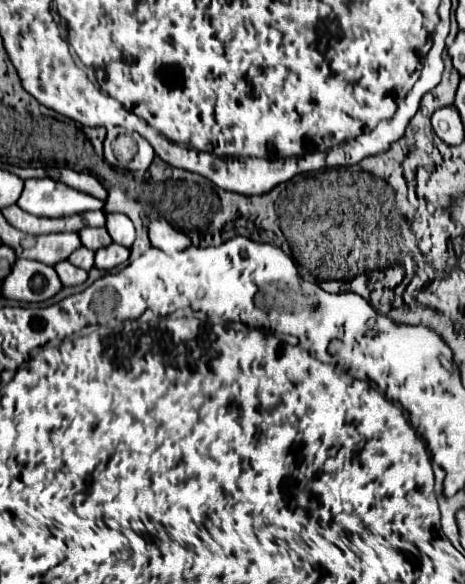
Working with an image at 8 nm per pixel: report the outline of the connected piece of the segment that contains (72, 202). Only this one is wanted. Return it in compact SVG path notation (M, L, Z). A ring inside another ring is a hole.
M27 179L25 189L17 201L23 211L39 217L63 217L85 211L103 209L103 201L89 197L87 193L69 189L65 183L55 179Z

